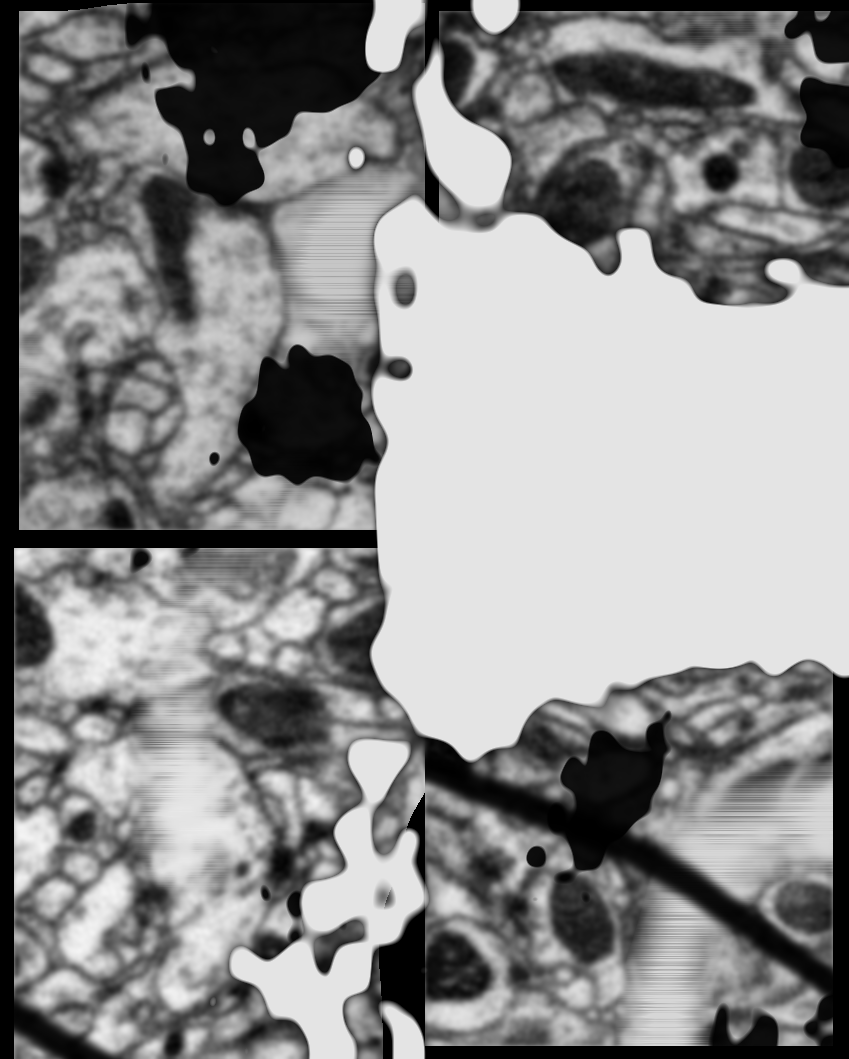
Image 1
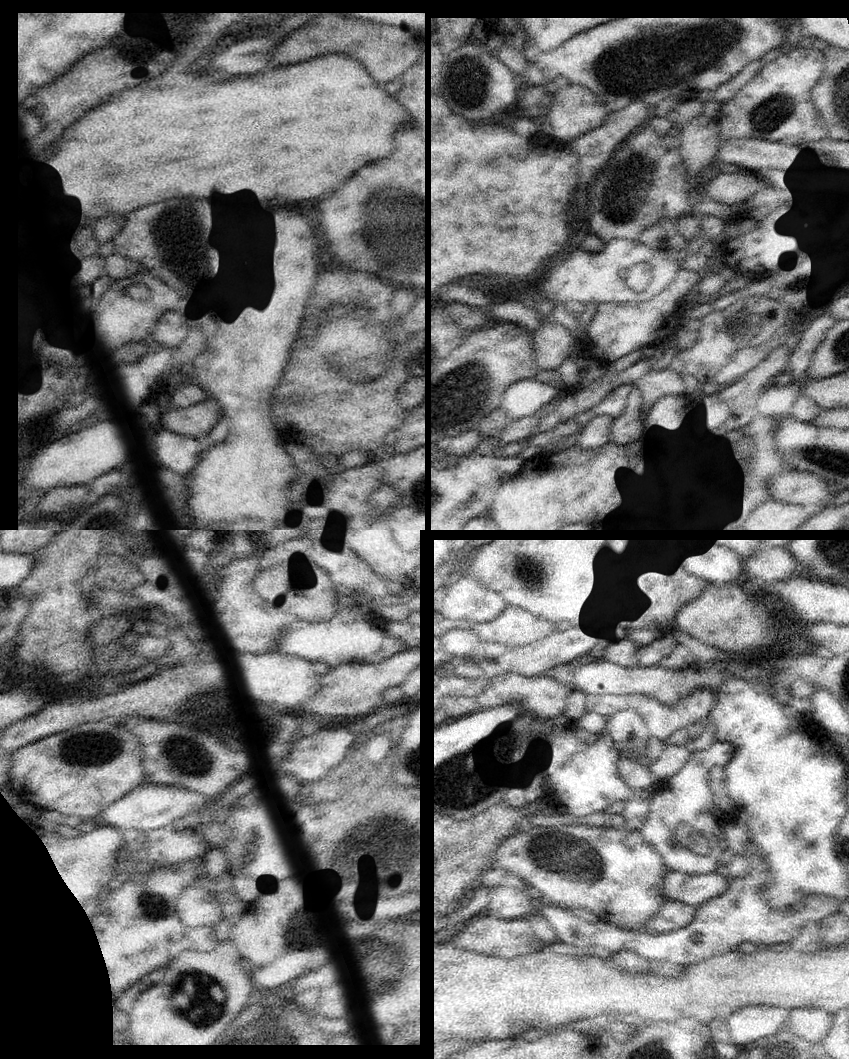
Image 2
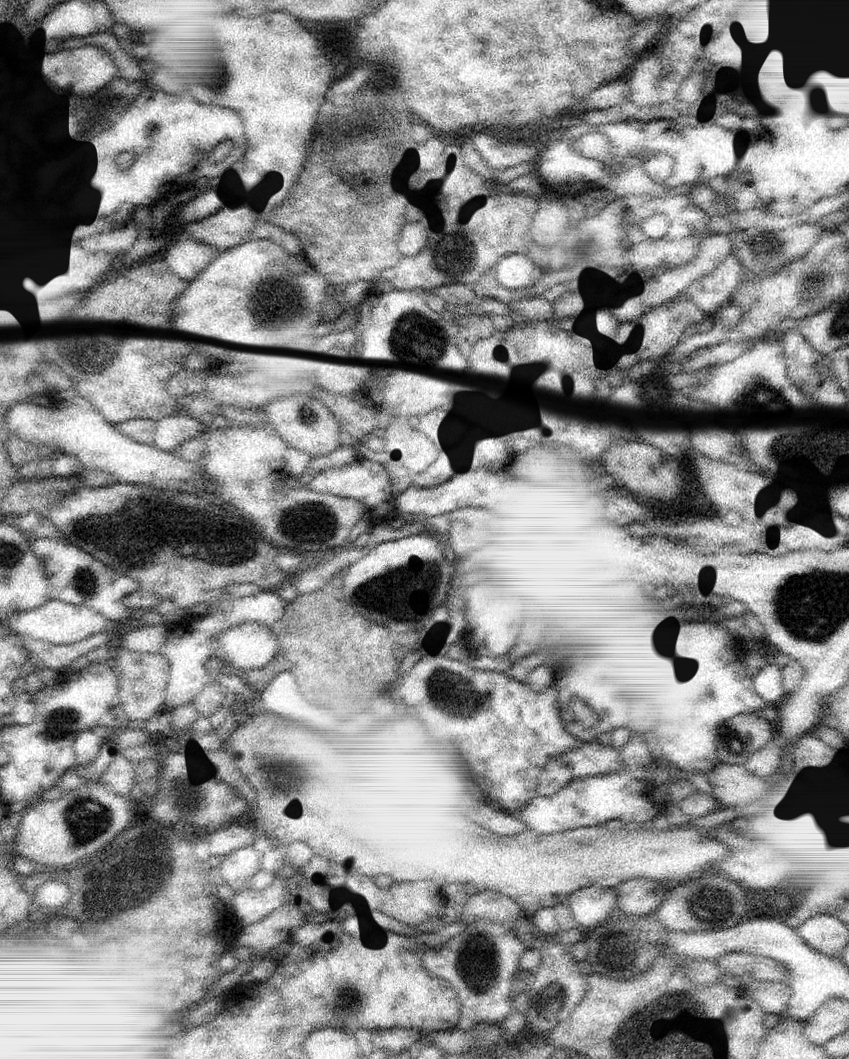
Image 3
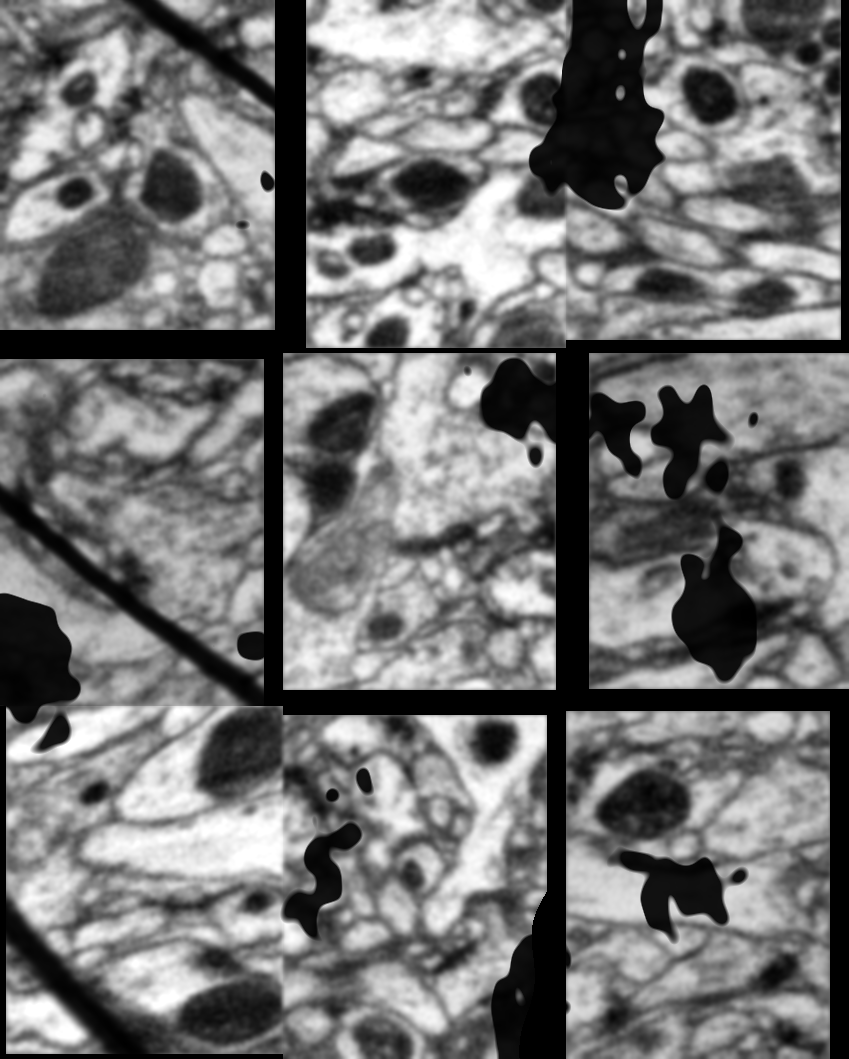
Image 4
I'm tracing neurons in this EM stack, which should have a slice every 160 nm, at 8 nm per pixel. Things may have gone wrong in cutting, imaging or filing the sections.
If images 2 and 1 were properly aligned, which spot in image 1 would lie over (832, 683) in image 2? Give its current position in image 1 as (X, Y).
(295, 772)

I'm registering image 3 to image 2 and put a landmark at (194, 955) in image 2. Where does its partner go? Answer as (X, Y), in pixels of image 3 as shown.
(86, 777)

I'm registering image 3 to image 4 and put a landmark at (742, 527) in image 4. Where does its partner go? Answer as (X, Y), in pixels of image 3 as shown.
(156, 105)

